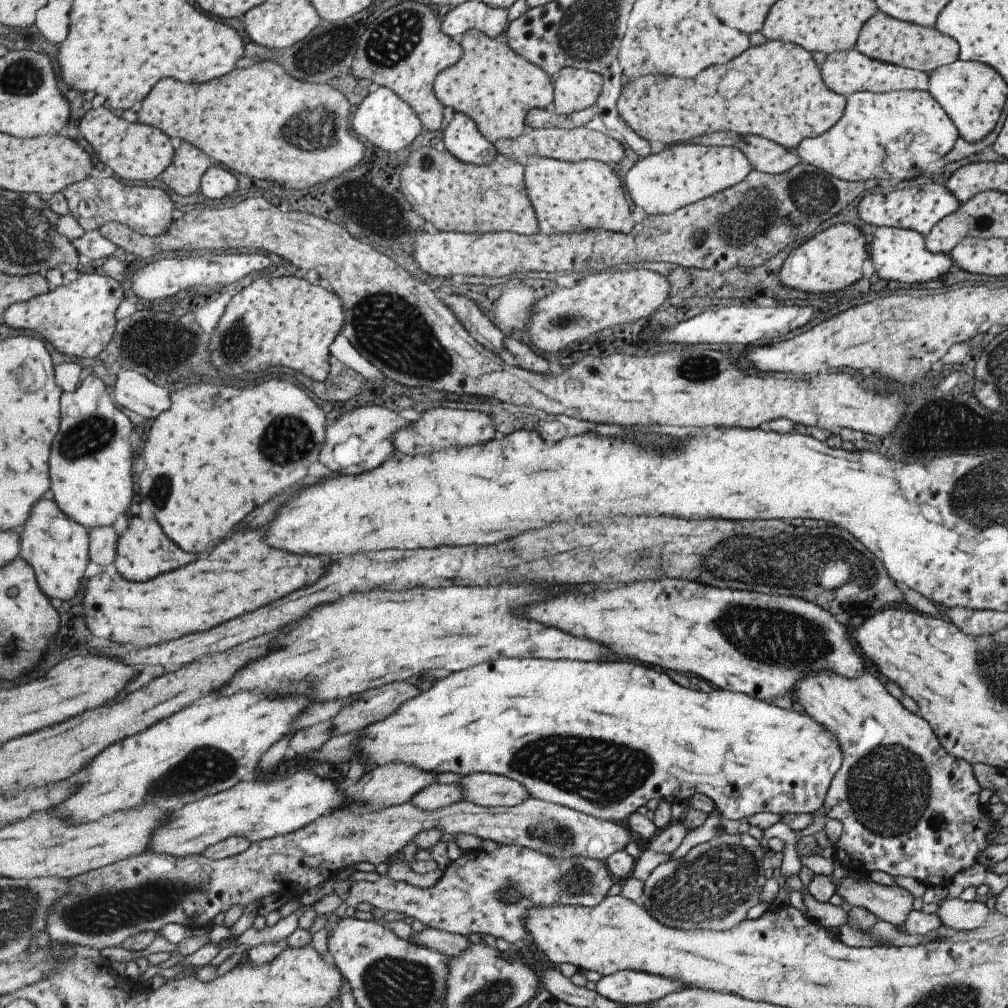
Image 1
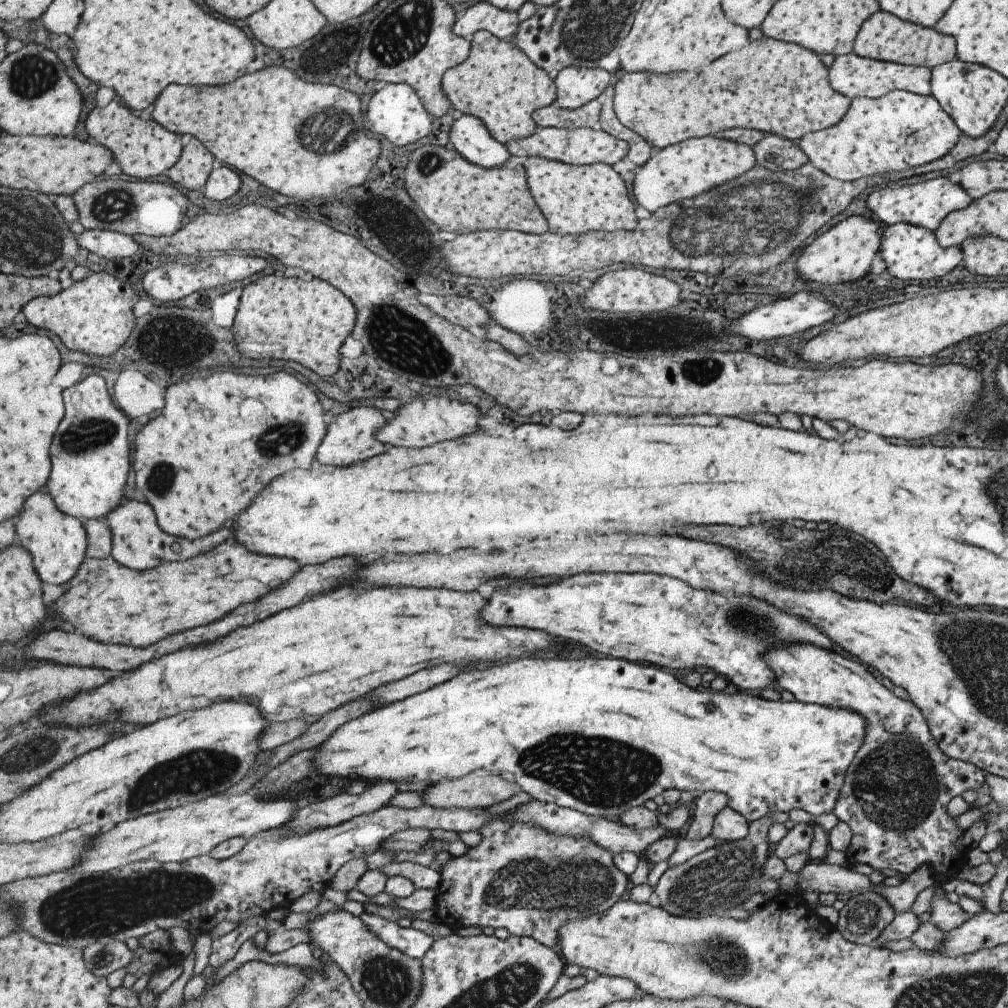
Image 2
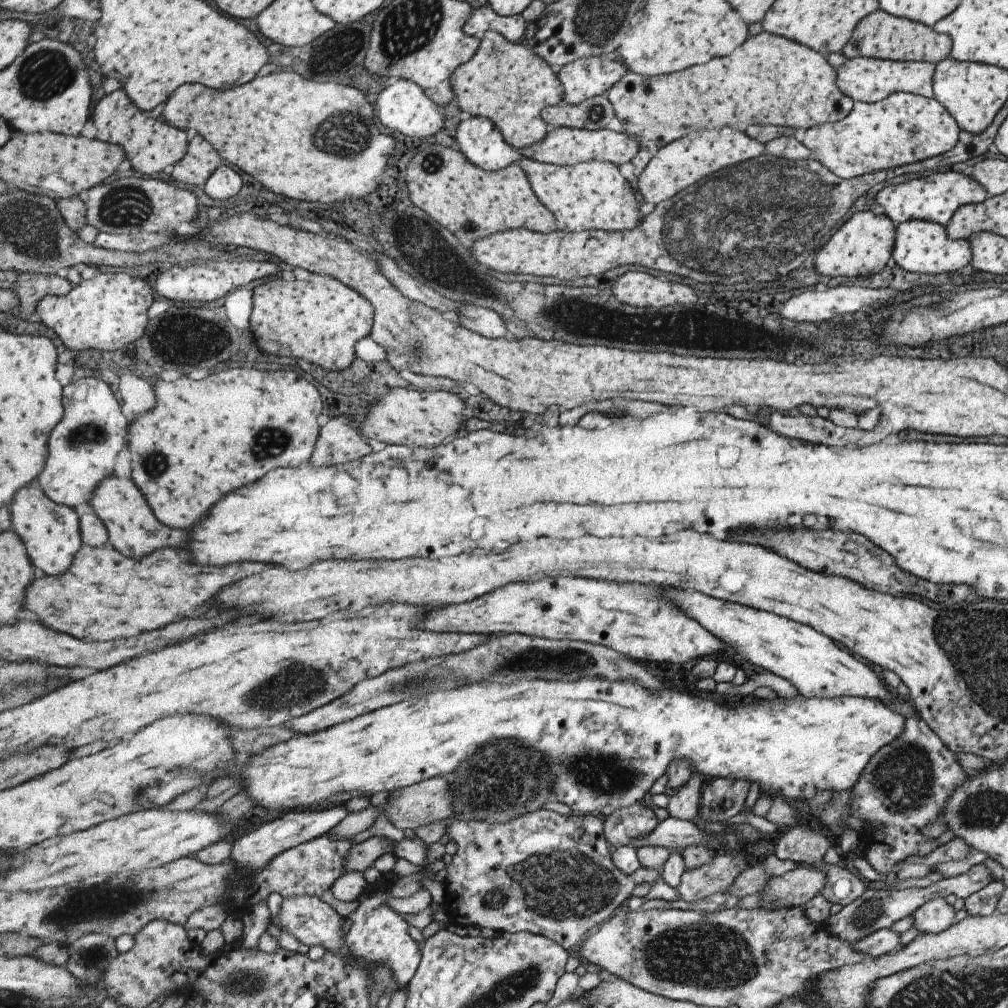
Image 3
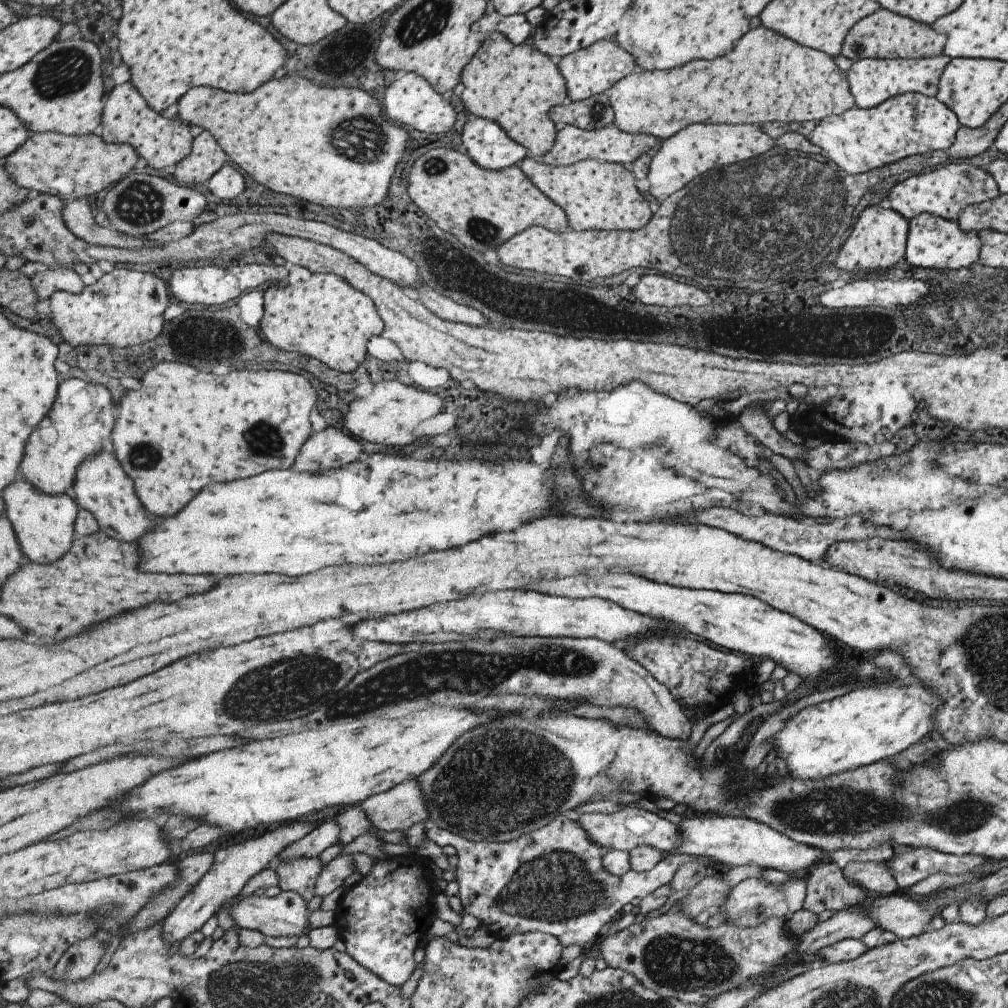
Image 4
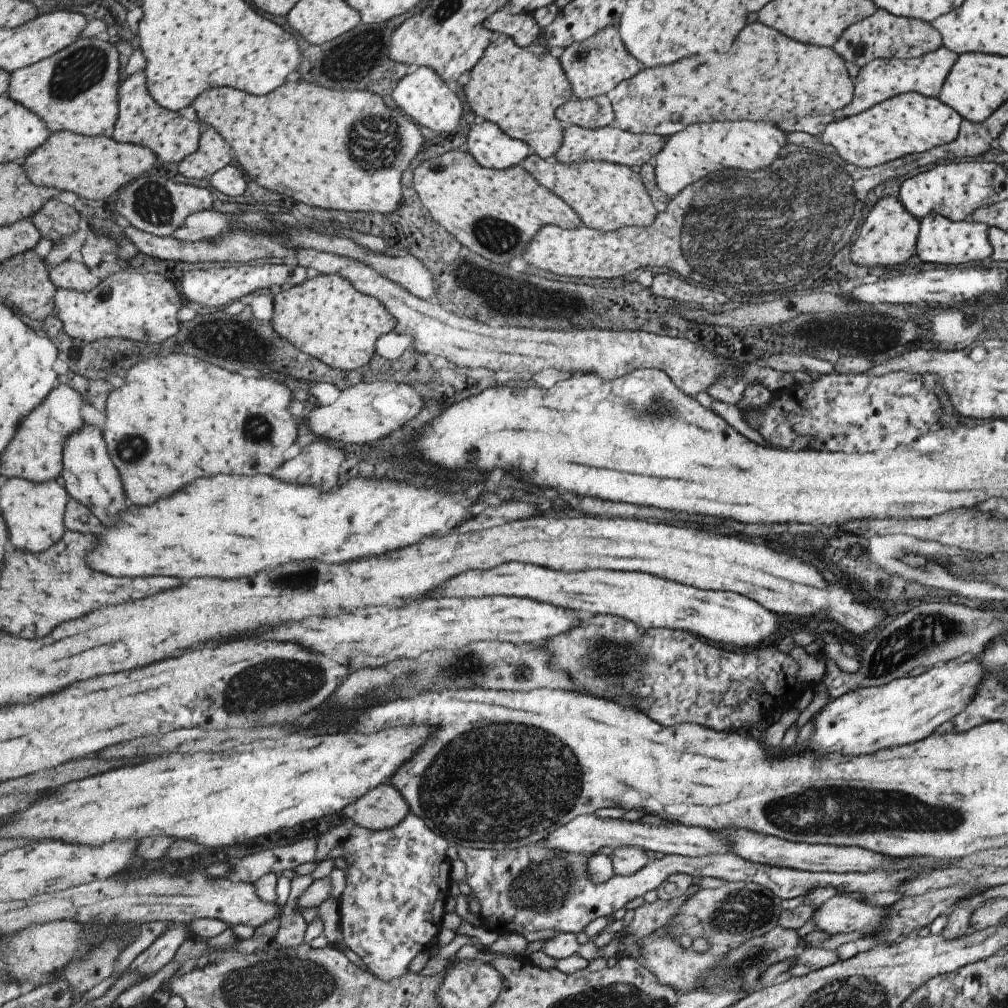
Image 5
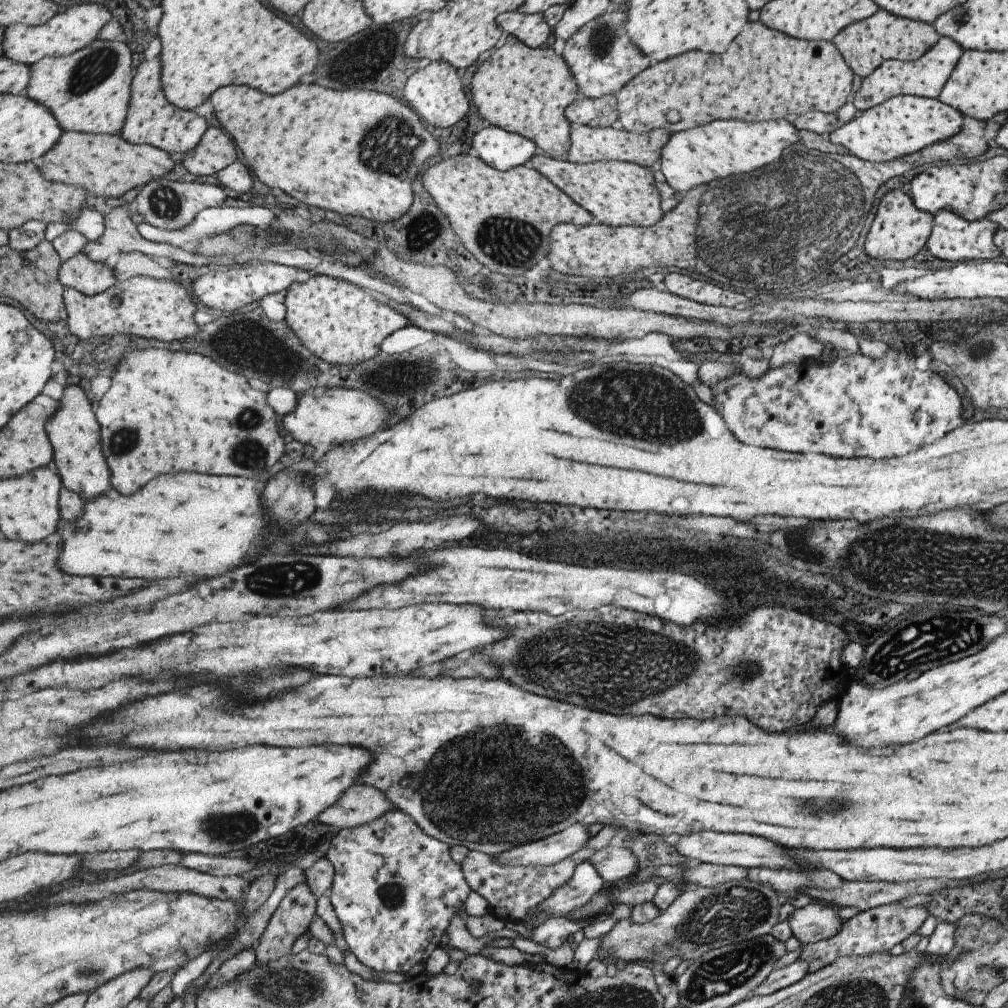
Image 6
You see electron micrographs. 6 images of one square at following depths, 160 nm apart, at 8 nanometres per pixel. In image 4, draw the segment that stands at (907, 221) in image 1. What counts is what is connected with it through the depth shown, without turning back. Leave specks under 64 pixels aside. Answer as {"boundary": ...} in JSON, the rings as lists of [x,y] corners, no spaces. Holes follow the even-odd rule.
{"boundary":[[[951,161],[933,170],[931,172],[917,173],[916,175],[909,176],[902,182],[893,185],[888,192],[889,206],[894,211],[897,211],[901,216],[907,220],[915,218],[919,213],[927,213],[941,217],[942,219],[949,219],[955,221],[959,216],[959,213],[966,206],[974,205],[983,201],[991,200],[999,195],[998,186],[990,176],[989,171],[979,169],[967,162],[963,161]]]}

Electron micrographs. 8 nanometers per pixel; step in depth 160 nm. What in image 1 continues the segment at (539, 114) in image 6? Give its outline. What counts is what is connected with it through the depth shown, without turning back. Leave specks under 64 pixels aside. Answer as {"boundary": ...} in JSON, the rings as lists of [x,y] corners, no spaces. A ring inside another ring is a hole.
{"boundary":[[[468,30],[461,41],[464,56],[439,74],[435,82],[437,98],[455,112],[468,114],[492,143],[516,139],[523,130],[523,118],[531,109],[544,109],[554,98],[549,78],[541,67],[513,50],[508,41],[497,40],[483,31]]]}

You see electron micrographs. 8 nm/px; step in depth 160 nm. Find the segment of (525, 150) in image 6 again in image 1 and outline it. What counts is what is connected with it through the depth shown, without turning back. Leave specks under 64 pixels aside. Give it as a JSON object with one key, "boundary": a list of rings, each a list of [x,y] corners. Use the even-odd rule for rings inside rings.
{"boundary":[[[460,112],[454,113],[445,129],[441,146],[463,162],[479,166],[491,164],[499,156],[496,144],[485,138],[473,118]]]}

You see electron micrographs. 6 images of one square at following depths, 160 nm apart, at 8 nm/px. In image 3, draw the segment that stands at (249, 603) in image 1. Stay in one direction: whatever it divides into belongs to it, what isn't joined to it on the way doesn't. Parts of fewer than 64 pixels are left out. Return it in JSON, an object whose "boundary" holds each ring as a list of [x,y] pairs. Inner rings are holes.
{"boundary":[[[84,544],[77,554],[77,562],[70,566],[71,570],[61,574],[61,576],[41,576],[32,582],[33,586],[28,586],[24,600],[25,608],[33,610],[39,620],[45,620],[45,626],[51,630],[63,630],[71,636],[79,636],[85,642],[107,642],[107,640],[119,640],[119,638],[131,638],[141,632],[149,632],[153,628],[161,628],[177,616],[185,618],[201,618],[211,606],[207,598],[213,598],[221,588],[235,584],[247,576],[261,574],[263,570],[269,570],[271,566],[265,564],[253,564],[253,562],[243,562],[237,566],[225,566],[225,568],[215,568],[215,566],[195,566],[187,562],[189,552],[181,550],[177,556],[175,548],[163,548],[155,550],[153,554],[148,554],[147,558],[135,560],[123,556],[120,550],[114,546],[94,547]]]}

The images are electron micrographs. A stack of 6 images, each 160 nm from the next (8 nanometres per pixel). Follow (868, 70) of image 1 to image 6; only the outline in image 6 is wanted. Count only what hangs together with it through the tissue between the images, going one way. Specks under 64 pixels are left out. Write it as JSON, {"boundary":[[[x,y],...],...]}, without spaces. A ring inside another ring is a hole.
{"boundary":[[[941,36],[917,60],[889,59],[882,62],[873,72],[862,79],[859,90],[852,95],[849,102],[860,112],[899,95],[937,99],[940,88],[949,78],[952,68],[954,68],[962,53],[963,49],[957,42],[949,37]]]}

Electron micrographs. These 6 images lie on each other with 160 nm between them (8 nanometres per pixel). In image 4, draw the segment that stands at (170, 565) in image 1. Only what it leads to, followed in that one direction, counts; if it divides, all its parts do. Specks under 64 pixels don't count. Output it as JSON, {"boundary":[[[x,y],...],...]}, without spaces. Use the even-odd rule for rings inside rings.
{"boundary":[[[102,450],[100,453],[88,456],[81,464],[76,474],[76,483],[72,486],[76,500],[84,509],[92,511],[99,521],[101,531],[123,542],[137,543],[145,533],[155,528],[155,522],[147,518],[147,512],[137,496],[137,488],[133,480],[119,460],[115,451]]]}

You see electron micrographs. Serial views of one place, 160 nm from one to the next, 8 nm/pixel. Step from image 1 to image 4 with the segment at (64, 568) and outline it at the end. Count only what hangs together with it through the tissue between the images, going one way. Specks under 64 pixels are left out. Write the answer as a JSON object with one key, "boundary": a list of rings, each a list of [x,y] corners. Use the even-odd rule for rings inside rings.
{"boundary":[[[17,478],[3,490],[5,515],[9,518],[20,539],[21,548],[33,562],[49,564],[65,556],[76,538],[76,518],[80,513],[79,502],[67,494],[49,494],[38,489],[25,478]]]}

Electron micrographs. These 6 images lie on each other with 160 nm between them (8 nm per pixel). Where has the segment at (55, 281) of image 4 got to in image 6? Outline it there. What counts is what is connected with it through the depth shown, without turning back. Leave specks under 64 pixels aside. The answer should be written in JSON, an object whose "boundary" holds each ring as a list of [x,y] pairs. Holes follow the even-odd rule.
{"boundary":[[[85,251],[64,261],[60,279],[66,288],[76,288],[86,295],[95,296],[118,283],[114,268],[94,261]]]}

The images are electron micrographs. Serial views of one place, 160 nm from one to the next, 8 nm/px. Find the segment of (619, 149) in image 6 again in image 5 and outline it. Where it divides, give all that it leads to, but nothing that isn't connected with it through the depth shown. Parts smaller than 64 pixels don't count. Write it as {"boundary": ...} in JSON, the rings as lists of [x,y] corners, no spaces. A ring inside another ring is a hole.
{"boundary":[[[568,125],[564,132],[564,144],[557,149],[555,161],[565,164],[583,161],[603,161],[616,165],[641,166],[651,163],[654,156],[663,148],[666,137],[649,133],[630,133],[609,126],[585,129]]]}

